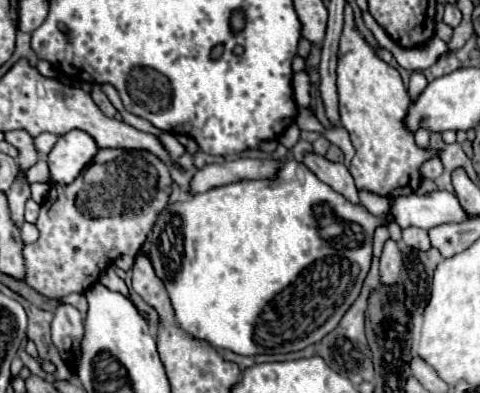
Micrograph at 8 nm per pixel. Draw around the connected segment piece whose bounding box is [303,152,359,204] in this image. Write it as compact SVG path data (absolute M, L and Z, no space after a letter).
M307 152L303 156L303 164L325 184L329 184L333 190L337 190L339 194L343 194L347 200L359 204L357 198L357 188L353 182L353 176L349 174L349 170L343 164L335 164L329 162L325 156L319 156L317 152Z

